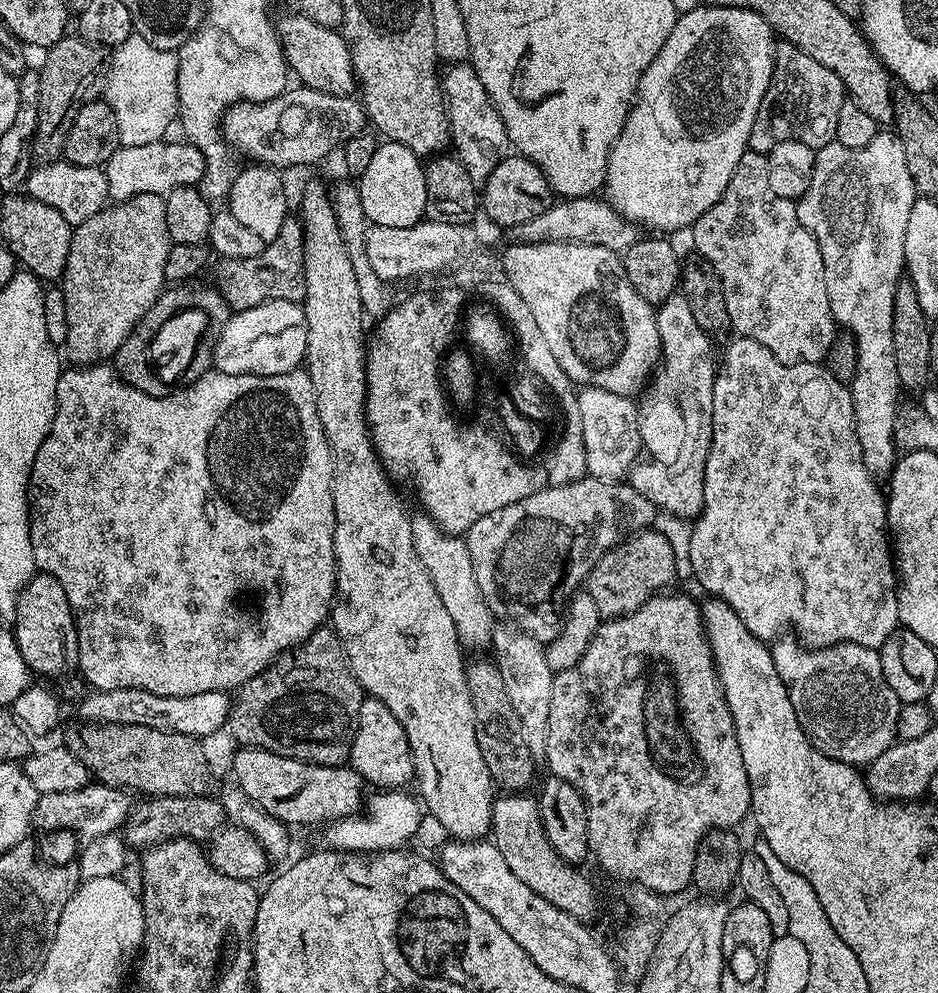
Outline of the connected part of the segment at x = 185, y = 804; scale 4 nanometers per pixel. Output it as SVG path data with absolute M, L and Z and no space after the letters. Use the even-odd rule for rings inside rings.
M161 794L145 799L145 804L138 803L131 809L127 820L122 825L122 837L129 849L147 850L153 844L164 840L211 841L212 837L225 827L224 808L215 800L215 795L189 796L187 794Z

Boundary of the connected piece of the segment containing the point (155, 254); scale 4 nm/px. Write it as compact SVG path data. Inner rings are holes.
M138 194L129 200L121 200L113 203L111 206L101 208L94 218L86 218L86 222L75 225L72 230L72 241L70 242L70 254L66 258L66 266L62 277L64 284L64 324L68 327L68 333L64 336L64 344L68 347L68 356L73 365L87 366L90 364L103 364L111 361L113 356L126 341L128 335L134 330L135 326L143 318L143 315L155 304L161 292L166 288L166 279L164 271L166 270L167 255L173 246L170 234L166 230L166 206L164 205L164 196L155 196L154 194Z

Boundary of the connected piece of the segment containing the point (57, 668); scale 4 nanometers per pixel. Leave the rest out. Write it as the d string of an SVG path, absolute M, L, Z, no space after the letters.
M38 572L23 587L15 606L12 633L28 668L40 676L68 676L79 664L76 622L62 584L52 575Z

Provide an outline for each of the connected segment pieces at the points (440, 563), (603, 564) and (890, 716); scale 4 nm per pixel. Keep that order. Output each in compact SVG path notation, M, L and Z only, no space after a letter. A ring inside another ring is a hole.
M419 515L411 517L414 550L422 566L427 568L434 582L434 590L438 590L438 596L442 598L442 606L446 606L447 612L450 613L457 638L465 649L487 649L492 643L494 617L482 598L482 590L478 590L478 578L474 578L474 566L470 562L467 539L444 532L431 516Z
M641 530L610 549L592 567L592 573L588 575L586 581L586 591L590 594L590 598L594 598L594 606L598 606L601 617L615 618L638 610L651 596L663 593L667 589L664 587L671 580L675 581L676 579L674 550L671 548L670 542L657 530Z
M785 638L777 639L775 643L771 645L770 655L774 666L778 670L778 674L782 678L782 682L786 686L788 697L790 698L790 706L794 706L794 714L798 718L802 730L807 734L810 743L814 745L823 756L828 756L830 759L837 760L843 764L867 766L872 764L874 758L878 758L878 754L882 754L891 744L897 743L896 727L898 726L901 703L900 699L894 694L894 690L890 690L890 682L886 682L886 678L882 674L882 662L880 661L880 654L877 649L858 646L857 644L837 644L831 648L809 650L799 639L784 639Z

